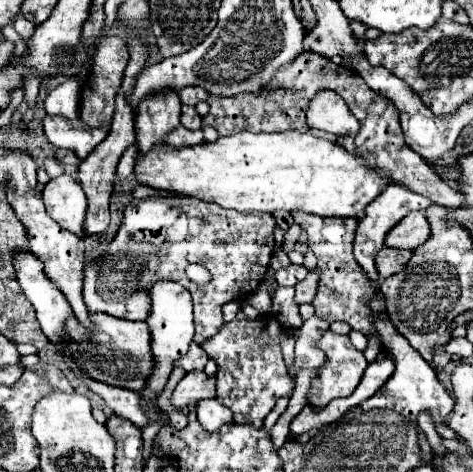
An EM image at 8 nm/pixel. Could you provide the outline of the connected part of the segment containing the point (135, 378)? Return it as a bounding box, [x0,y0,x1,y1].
[67,314,155,392]

